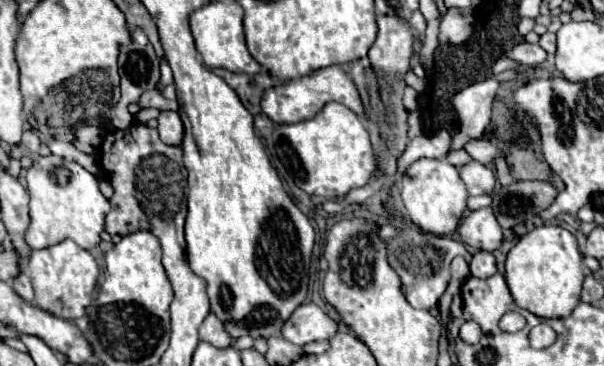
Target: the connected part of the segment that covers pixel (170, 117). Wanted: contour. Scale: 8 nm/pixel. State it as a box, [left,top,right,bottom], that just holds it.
[157,111,183,145]

